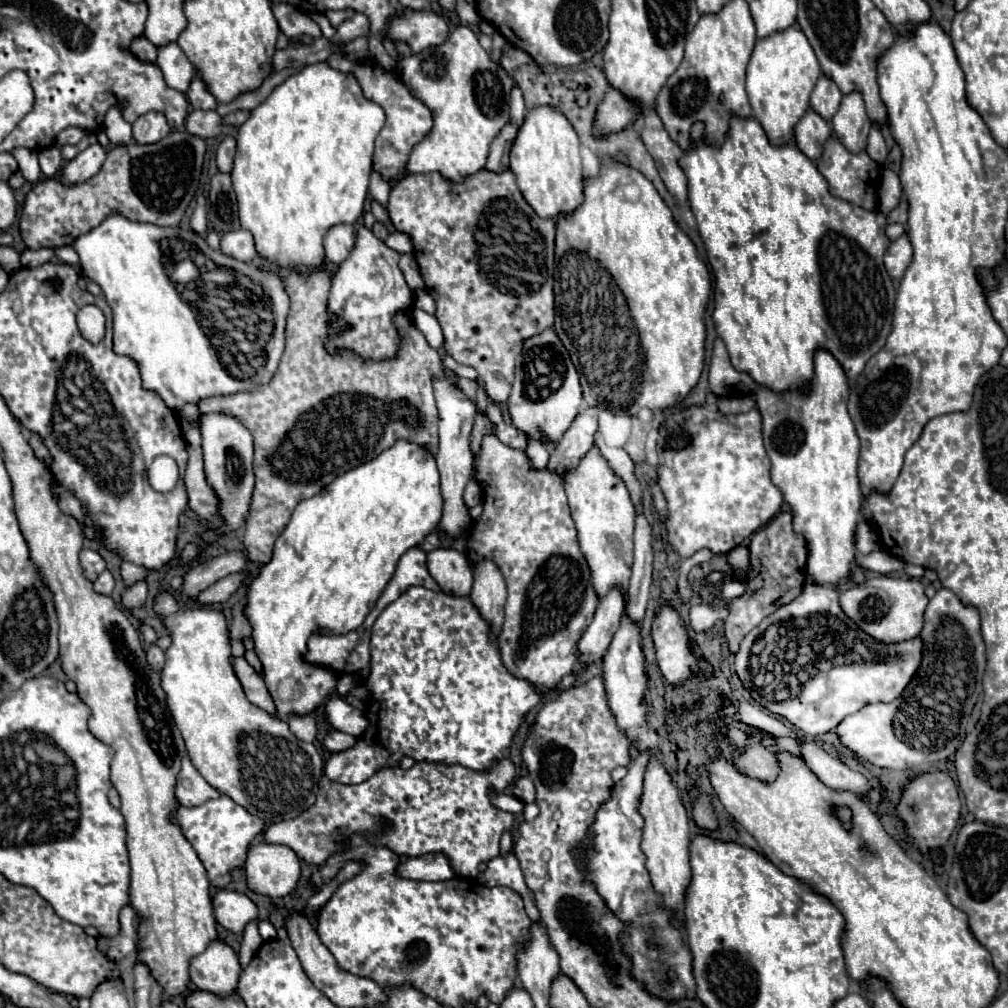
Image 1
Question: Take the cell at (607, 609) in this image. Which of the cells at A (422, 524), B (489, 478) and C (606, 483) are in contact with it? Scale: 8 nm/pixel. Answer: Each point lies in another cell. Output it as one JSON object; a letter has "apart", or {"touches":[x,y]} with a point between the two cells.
{"A":"apart","B":{"touches":[585,630]},"C":{"touches":[612,588]}}

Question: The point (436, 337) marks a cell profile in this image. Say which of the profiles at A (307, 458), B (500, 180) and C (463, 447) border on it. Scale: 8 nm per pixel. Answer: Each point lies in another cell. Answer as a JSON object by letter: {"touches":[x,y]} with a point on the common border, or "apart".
{"A":{"touches":[423,334]},"B":{"touches":[443,339]},"C":"apart"}

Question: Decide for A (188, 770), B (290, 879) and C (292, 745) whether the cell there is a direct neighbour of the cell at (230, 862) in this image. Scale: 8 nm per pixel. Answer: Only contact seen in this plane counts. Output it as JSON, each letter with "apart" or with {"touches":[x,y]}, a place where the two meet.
{"A":{"touches":[199,803]},"B":{"touches":[247,852]},"C":{"touches":[244,807]}}

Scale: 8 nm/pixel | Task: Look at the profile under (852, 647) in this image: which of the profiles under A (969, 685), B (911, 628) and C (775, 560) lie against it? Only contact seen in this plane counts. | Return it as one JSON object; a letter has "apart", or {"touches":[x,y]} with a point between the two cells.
{"A":{"touches":[897,697]},"B":{"touches":[864,630]},"C":{"touches":[767,616]}}

